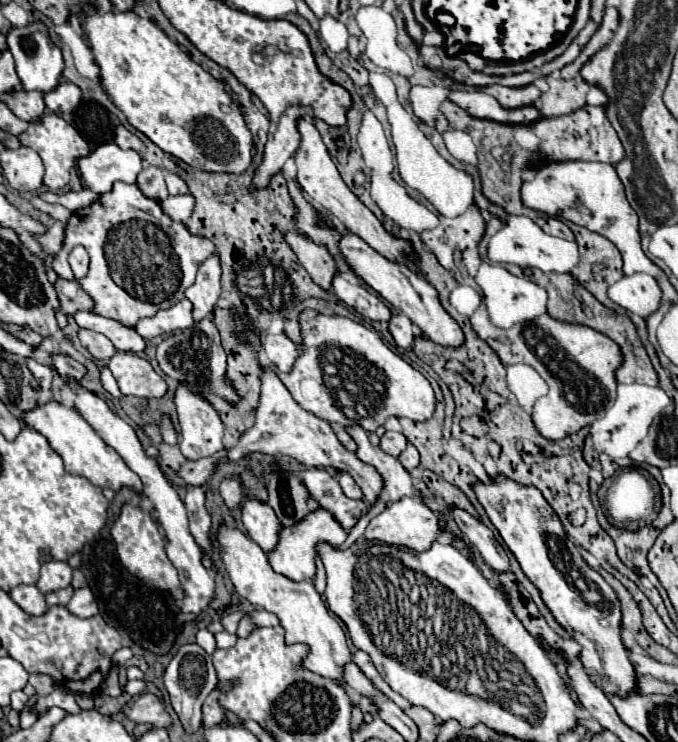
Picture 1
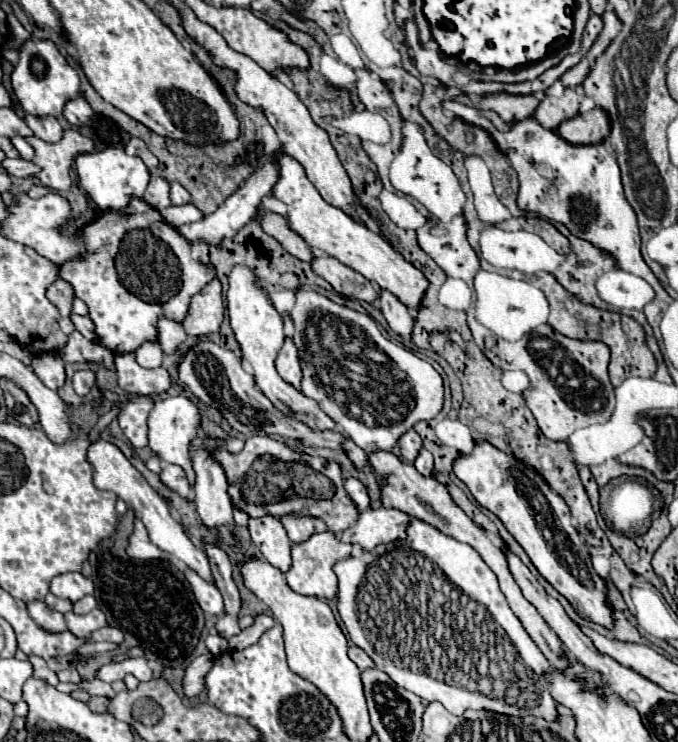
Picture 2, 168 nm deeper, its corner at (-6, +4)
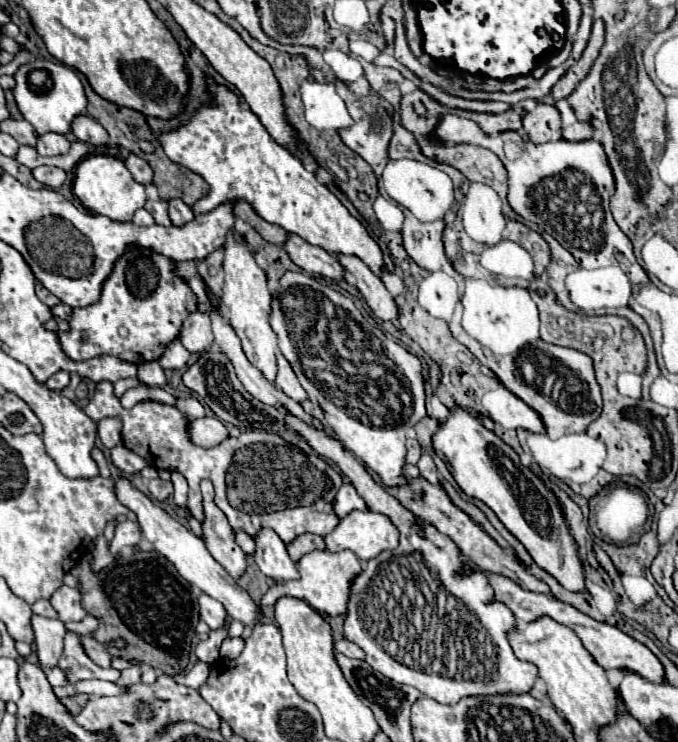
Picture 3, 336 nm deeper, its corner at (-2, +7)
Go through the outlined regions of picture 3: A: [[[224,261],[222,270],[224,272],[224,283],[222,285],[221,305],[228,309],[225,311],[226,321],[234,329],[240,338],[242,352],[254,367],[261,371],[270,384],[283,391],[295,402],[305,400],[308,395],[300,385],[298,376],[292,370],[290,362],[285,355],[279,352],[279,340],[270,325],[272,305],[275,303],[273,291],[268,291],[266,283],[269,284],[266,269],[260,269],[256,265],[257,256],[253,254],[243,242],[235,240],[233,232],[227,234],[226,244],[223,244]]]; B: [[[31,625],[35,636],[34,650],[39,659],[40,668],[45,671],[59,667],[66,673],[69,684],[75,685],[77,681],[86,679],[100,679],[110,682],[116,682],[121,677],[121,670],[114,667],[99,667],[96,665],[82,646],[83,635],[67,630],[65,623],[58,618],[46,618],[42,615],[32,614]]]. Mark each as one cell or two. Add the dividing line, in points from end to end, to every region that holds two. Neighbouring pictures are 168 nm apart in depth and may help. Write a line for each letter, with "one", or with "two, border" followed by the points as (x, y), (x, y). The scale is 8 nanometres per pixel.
A: two, border (278, 351), (276, 353), (276, 374), (274, 376), (276, 386)
B: two, border (67, 630), (63, 636), (62, 649), (57, 660), (57, 666)

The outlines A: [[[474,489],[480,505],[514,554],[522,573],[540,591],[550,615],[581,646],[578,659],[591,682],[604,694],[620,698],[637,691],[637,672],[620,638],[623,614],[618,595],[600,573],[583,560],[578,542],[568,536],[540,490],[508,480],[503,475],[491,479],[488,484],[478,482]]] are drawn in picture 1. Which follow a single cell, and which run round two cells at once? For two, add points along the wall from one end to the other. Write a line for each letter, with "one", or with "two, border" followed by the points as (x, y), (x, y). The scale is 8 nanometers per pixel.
A: one

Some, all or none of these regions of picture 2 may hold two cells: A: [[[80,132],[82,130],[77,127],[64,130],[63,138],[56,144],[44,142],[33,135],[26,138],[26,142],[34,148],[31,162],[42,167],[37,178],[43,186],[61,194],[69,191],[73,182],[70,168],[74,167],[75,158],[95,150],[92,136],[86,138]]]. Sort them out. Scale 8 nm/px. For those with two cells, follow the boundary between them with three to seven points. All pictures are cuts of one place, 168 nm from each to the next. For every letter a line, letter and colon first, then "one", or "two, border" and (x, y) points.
A: one

